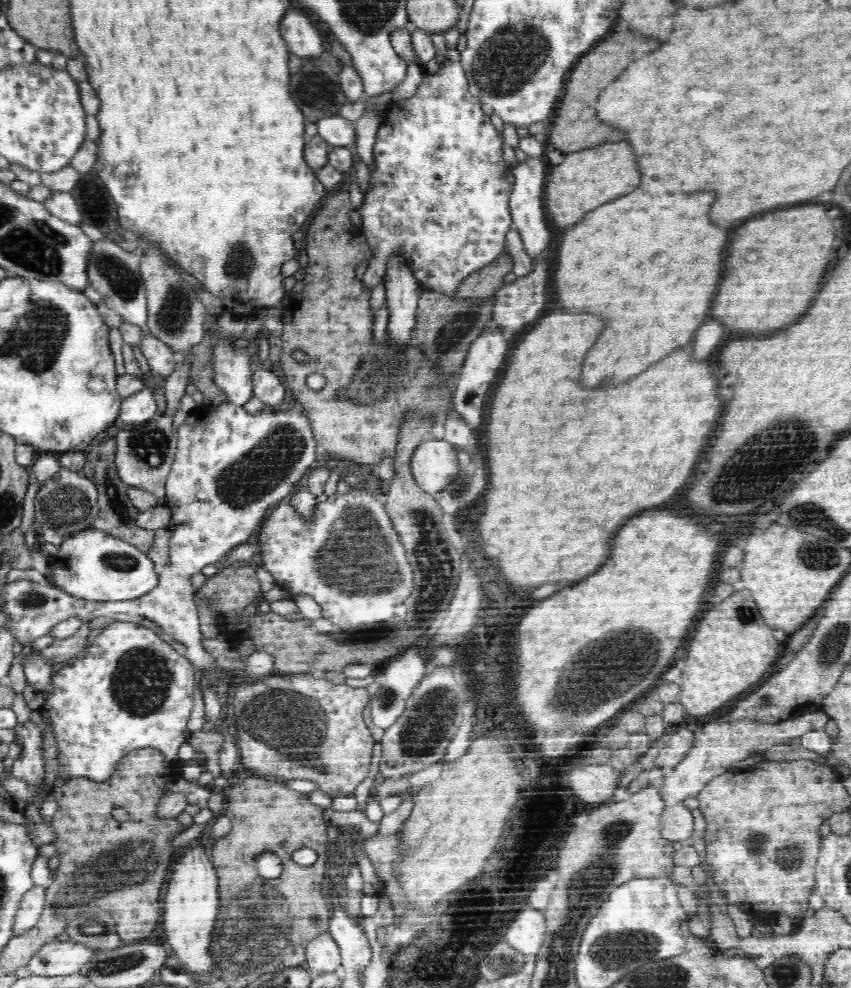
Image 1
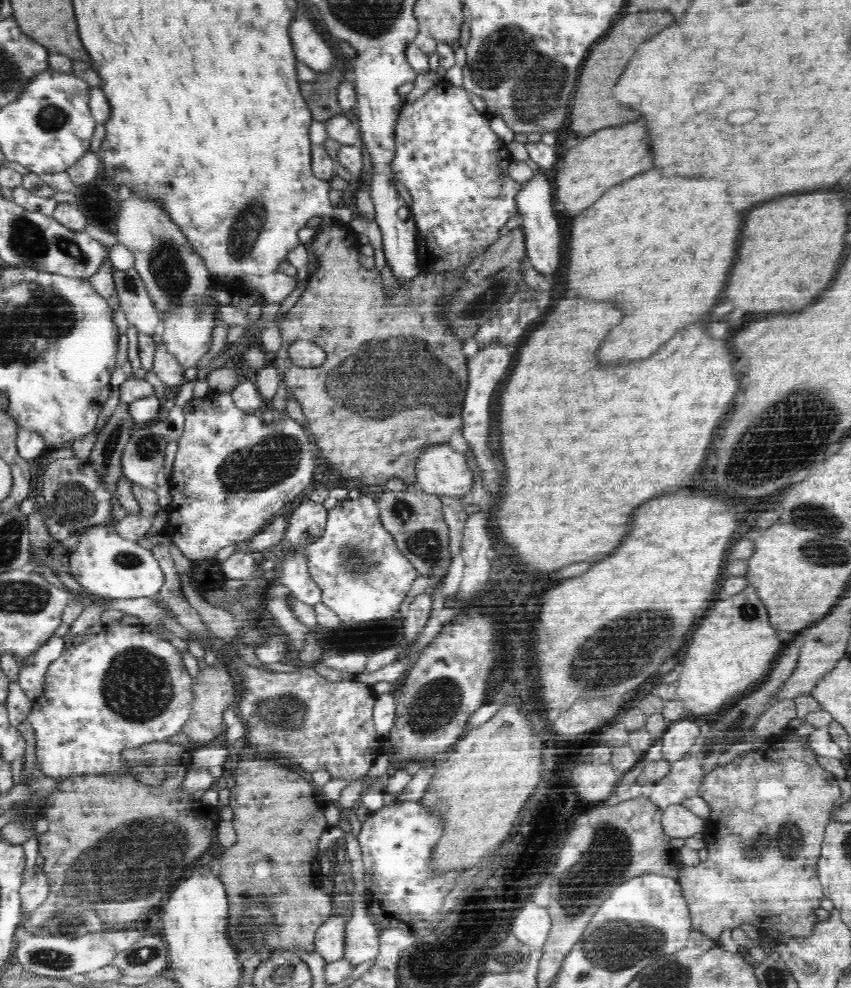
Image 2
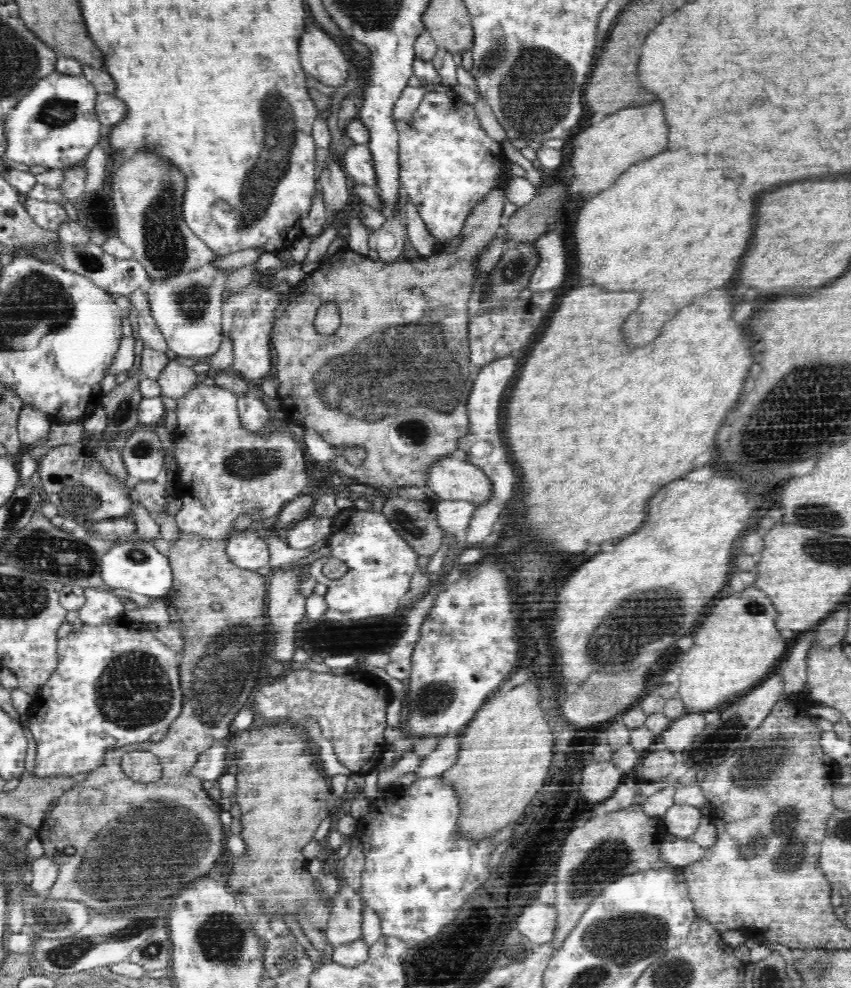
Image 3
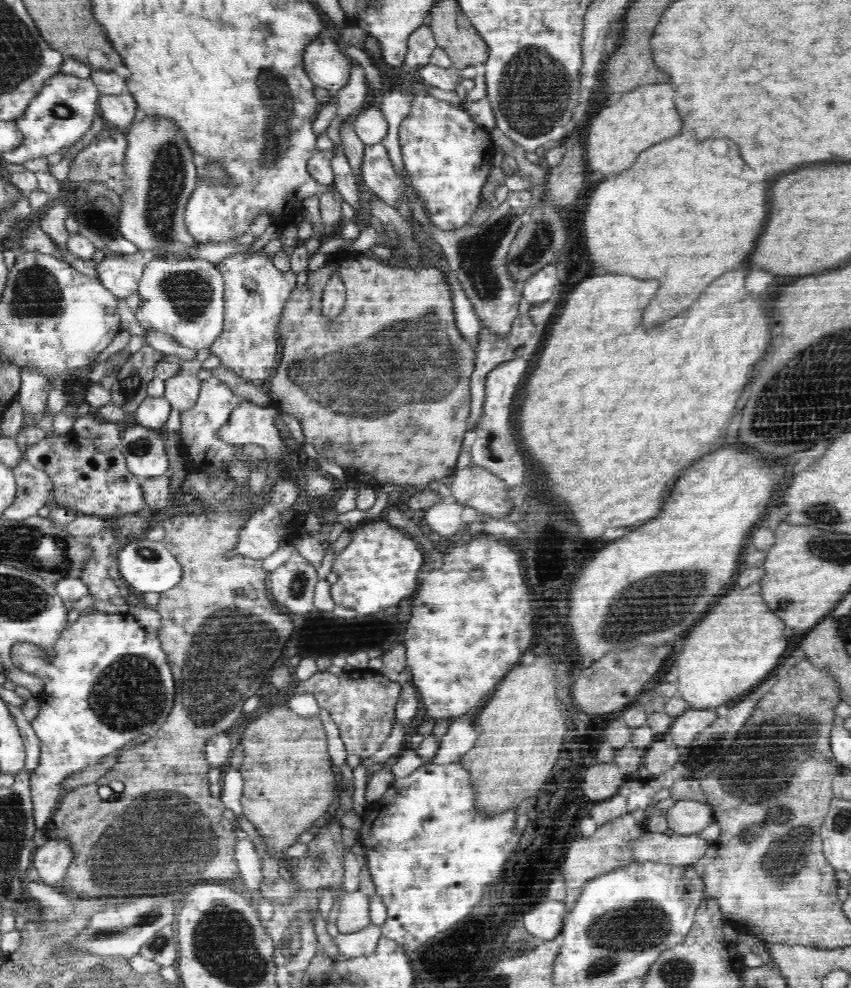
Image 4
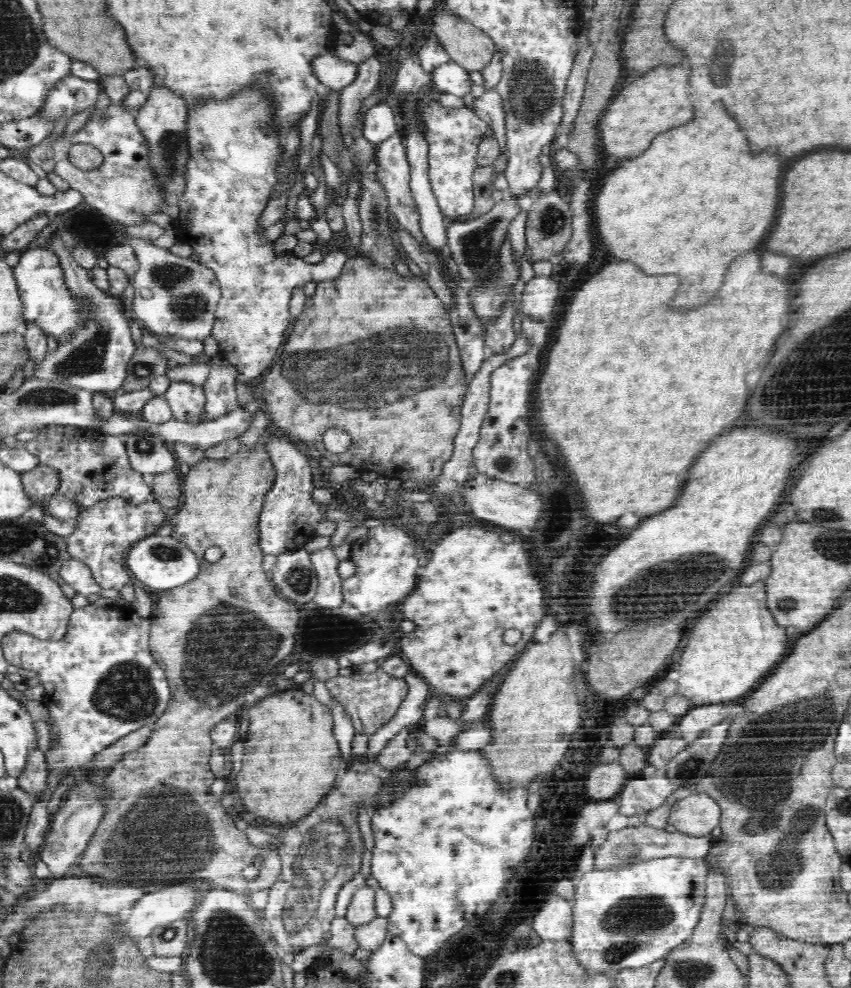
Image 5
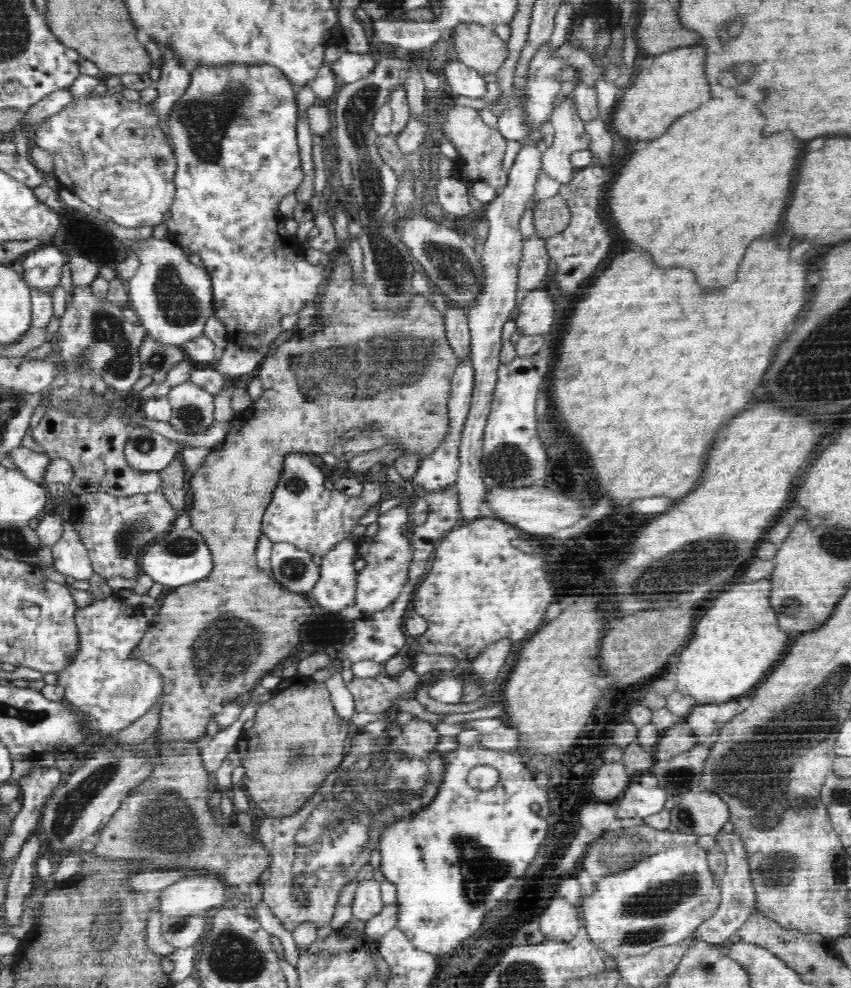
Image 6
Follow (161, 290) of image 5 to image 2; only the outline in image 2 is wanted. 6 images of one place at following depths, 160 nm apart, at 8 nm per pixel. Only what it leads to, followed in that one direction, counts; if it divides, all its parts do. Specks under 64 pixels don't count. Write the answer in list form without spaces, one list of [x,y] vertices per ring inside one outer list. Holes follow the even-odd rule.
[[[208,290],[205,298],[198,301],[196,307],[185,305],[180,309],[162,314],[164,318],[161,318],[159,338],[166,345],[168,352],[183,366],[184,370],[196,367],[200,358],[210,350],[212,329],[215,327],[214,323],[220,310],[218,303],[213,302],[209,297]]]

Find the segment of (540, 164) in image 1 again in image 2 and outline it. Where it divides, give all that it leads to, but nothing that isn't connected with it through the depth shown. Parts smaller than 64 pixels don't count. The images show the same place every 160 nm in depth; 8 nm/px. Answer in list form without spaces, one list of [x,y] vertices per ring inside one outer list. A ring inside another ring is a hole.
[[[540,170],[523,184],[521,192],[515,198],[515,205],[517,214],[522,217],[519,228],[522,229],[525,238],[525,260],[542,275],[554,274],[560,266],[558,260],[560,260],[560,248],[562,248],[562,234],[552,209],[552,186]]]

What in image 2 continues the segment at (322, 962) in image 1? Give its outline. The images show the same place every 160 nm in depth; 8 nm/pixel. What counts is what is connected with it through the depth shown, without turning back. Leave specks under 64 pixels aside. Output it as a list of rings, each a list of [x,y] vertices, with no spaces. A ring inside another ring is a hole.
[[[330,916],[329,919],[319,926],[316,933],[315,951],[328,962],[343,958],[346,936],[344,925],[348,916]]]

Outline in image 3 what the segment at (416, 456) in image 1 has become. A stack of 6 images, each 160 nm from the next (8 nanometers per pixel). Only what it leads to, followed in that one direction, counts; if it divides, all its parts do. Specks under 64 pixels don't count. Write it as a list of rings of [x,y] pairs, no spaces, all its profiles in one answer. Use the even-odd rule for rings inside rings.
[[[446,456],[432,464],[426,486],[442,501],[470,501],[476,506],[490,500],[493,486],[475,463]]]

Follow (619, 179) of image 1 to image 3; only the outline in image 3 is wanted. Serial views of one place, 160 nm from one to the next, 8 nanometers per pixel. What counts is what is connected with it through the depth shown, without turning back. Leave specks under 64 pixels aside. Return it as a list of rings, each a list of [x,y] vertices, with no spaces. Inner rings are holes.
[[[650,104],[644,108],[628,106],[606,115],[601,122],[586,127],[575,136],[570,158],[570,166],[574,170],[570,188],[573,198],[575,194],[580,194],[587,199],[600,194],[600,190],[606,190],[636,162],[642,162],[644,158],[652,158],[652,154],[660,154],[660,150],[666,150],[668,126],[664,124],[660,104]]]

